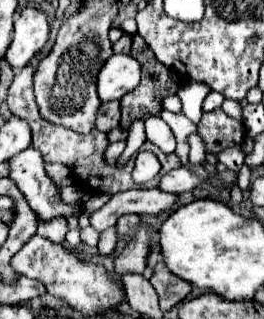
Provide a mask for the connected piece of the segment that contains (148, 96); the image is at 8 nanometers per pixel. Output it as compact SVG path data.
M138 33L134 35L134 43L132 43L132 57L142 63L142 81L132 93L124 95L124 99L120 101L122 129L130 129L134 119L146 121L148 117L160 115L160 111L164 109L162 99L176 95L178 91L178 83L172 81L170 69L158 63L158 59L154 57L150 47Z

